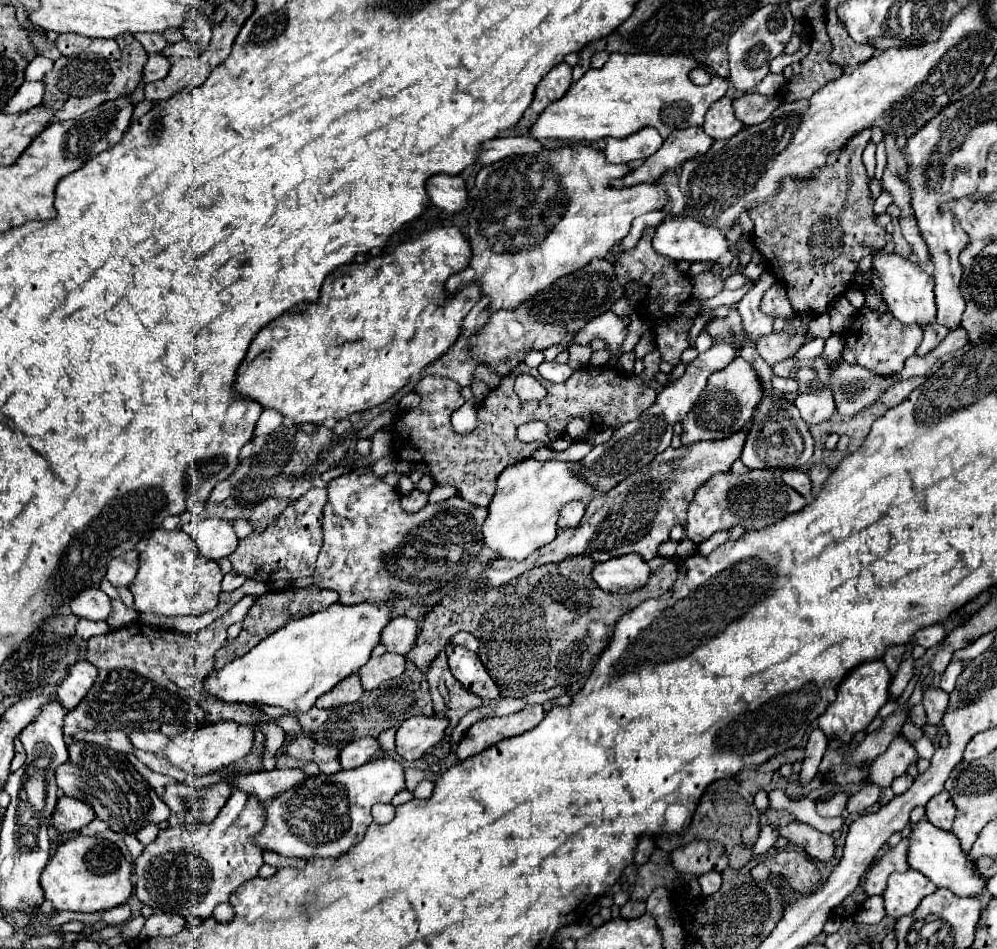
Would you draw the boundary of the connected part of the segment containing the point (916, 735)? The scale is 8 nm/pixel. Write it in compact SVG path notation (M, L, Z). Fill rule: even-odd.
M910 718L906 720L902 728L902 734L910 741L916 741L923 737L923 729L915 726Z

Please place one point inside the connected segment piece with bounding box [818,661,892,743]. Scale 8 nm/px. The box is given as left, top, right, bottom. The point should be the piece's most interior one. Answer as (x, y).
(861, 695)

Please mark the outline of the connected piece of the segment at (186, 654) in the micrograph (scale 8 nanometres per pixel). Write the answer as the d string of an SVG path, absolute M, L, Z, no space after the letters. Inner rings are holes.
M254 595L242 597L228 613L218 617L212 625L196 631L184 633L174 629L152 627L144 623L132 623L128 627L114 629L106 635L96 635L88 639L88 647L84 659L98 667L98 679L92 689L84 697L84 701L66 713L64 735L72 737L78 731L114 731L122 729L132 733L134 729L150 729L174 737L186 729L198 729L202 725L218 723L218 721L236 721L244 725L254 725L254 717L262 715L268 723L276 723L284 731L292 729L296 739L288 745L290 757L296 761L314 761L322 773L334 775L342 771L338 767L338 747L320 745L310 737L302 735L300 723L286 715L280 719L272 719L264 715L260 709L244 705L244 703L224 703L216 697L210 697L204 689L204 679L210 671L214 671L214 653L226 643L226 629L232 623L244 621L248 609L254 603ZM162 665L178 665L176 669L162 669Z

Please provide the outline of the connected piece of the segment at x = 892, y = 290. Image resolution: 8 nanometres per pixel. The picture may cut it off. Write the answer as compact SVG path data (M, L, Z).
M876 251L874 255L874 287L882 293L886 305L890 307L890 313L906 323L906 325L930 325L936 321L936 305L934 305L934 279L926 275L916 263L896 255L896 253L882 253Z

